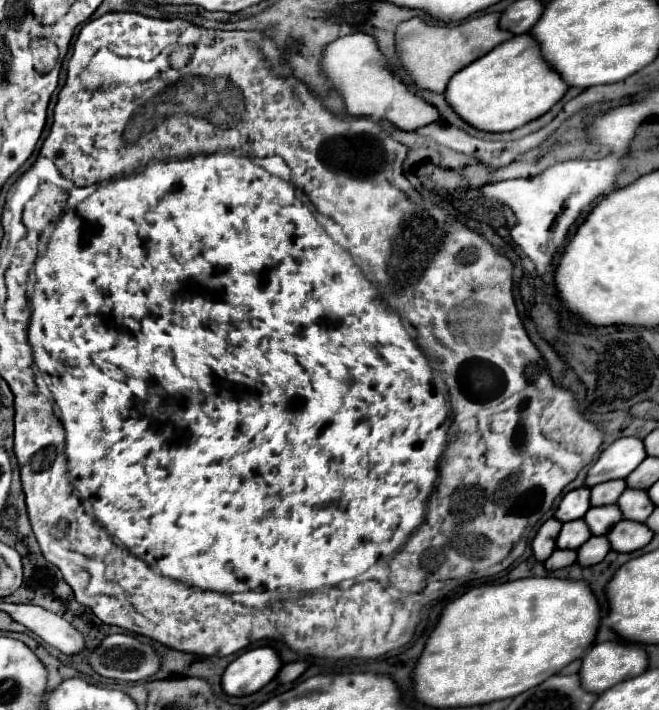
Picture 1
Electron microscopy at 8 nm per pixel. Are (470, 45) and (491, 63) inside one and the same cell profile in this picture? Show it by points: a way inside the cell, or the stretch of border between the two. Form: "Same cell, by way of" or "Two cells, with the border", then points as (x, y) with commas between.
Two cells, with the border (443, 95), (450, 78), (458, 70), (463, 70), (478, 58), (489, 54), (496, 46), (502, 45), (510, 40), (510, 38), (513, 38), (513, 35)

